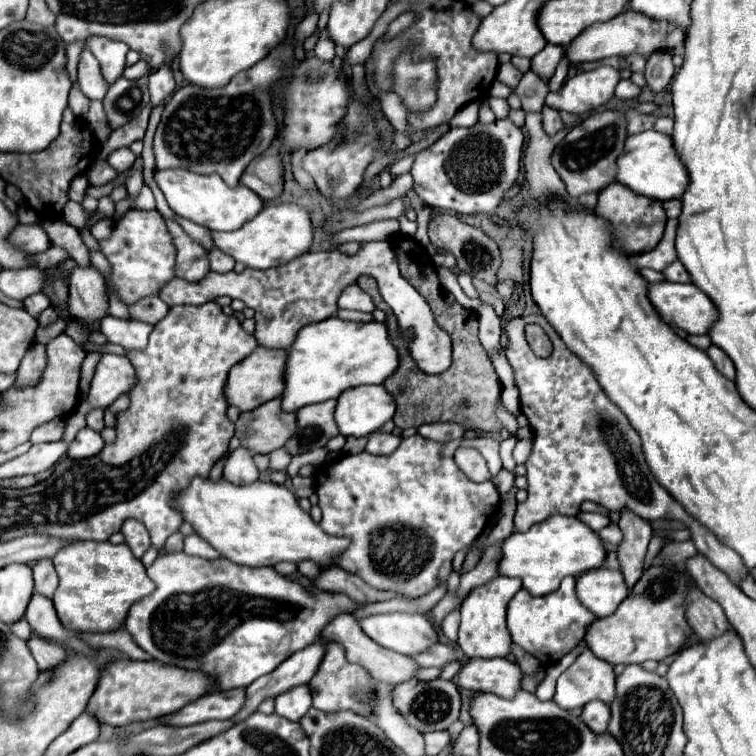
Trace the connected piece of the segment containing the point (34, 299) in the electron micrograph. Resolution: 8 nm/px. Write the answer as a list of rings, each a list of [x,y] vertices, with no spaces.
[[[43,292],[33,294],[33,296],[29,296],[29,298],[25,300],[25,310],[27,310],[31,316],[37,316],[39,312],[43,312],[43,310],[49,308],[49,306],[51,306],[51,300],[49,300],[49,296],[43,294]]]

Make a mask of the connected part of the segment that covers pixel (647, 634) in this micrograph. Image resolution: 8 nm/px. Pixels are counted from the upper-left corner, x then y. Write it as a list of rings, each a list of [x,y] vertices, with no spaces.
[[[649,566],[619,608],[607,616],[597,618],[587,630],[587,644],[591,652],[609,664],[643,664],[645,660],[663,660],[683,648],[687,636],[693,634],[685,618],[689,582],[693,578],[675,566]]]

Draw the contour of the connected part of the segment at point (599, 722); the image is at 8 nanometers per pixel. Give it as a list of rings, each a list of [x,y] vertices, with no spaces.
[[[593,700],[583,708],[581,720],[595,732],[595,734],[603,734],[607,730],[609,724],[609,706],[603,704],[601,700]]]

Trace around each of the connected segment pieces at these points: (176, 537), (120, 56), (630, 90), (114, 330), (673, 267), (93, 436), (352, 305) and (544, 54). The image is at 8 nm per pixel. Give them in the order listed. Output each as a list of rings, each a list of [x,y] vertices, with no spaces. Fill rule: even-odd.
[[[175,532],[167,538],[167,542],[163,544],[163,550],[165,552],[181,552],[183,550],[183,534],[181,532]]]
[[[89,40],[87,48],[95,54],[101,64],[101,74],[107,84],[113,84],[125,70],[125,56],[129,46],[113,40]]]
[[[621,80],[621,82],[617,84],[617,88],[615,88],[615,96],[623,98],[623,100],[627,100],[627,98],[637,98],[639,92],[641,92],[641,88],[639,88],[637,84],[633,84],[631,80]]]
[[[105,316],[101,320],[101,332],[109,342],[123,346],[125,350],[143,350],[147,346],[151,324],[141,324],[135,320],[121,320],[113,316]]]
[[[681,262],[669,264],[669,268],[665,268],[663,274],[669,282],[691,282],[691,276],[689,276],[689,272],[685,270],[685,266]]]
[[[83,428],[77,438],[69,444],[69,458],[91,458],[97,452],[101,452],[105,446],[103,438],[99,436],[99,432],[93,432],[91,428]]]
[[[357,284],[347,286],[341,296],[339,296],[339,308],[347,308],[347,310],[361,310],[361,312],[373,312],[373,302],[369,298],[369,294],[365,294]]]
[[[547,44],[539,54],[533,56],[533,72],[537,72],[543,78],[551,78],[559,60],[565,56],[565,46]]]

